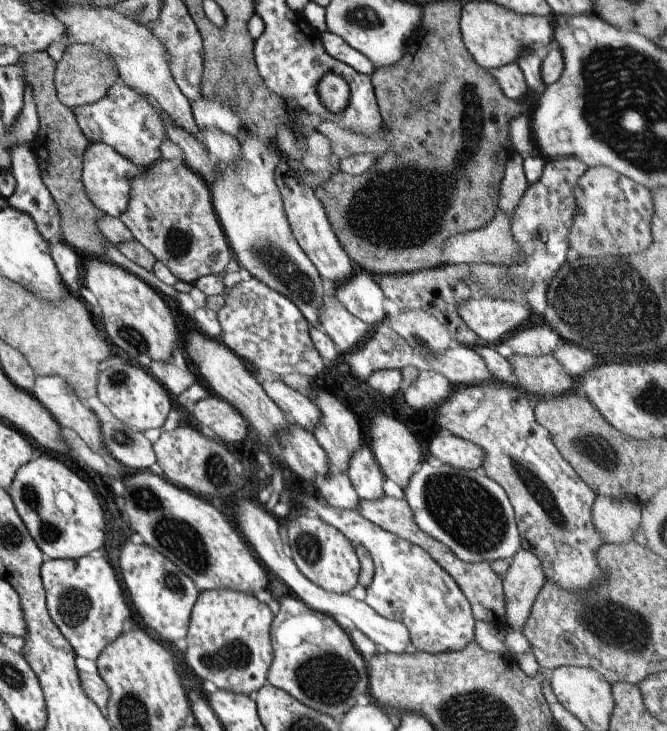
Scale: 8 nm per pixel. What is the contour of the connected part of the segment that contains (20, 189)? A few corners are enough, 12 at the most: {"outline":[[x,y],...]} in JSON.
{"outline":[[33,142],[10,148],[16,190],[27,212],[48,241],[61,234],[56,201],[39,173]]}

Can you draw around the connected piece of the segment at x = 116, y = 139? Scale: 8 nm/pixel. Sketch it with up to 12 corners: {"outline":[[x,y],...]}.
{"outline":[[120,81],[74,113],[90,143],[138,168],[162,158],[163,116]]}

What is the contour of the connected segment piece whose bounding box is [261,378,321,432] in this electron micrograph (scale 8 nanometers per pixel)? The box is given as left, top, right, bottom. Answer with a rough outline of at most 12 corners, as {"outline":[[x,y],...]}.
{"outline":[[280,378],[261,385],[289,421],[312,432],[320,411]]}

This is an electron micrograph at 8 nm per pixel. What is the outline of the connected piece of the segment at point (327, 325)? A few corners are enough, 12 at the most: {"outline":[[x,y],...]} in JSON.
{"outline":[[323,303],[319,326],[338,352],[361,347],[374,328],[344,307]]}

